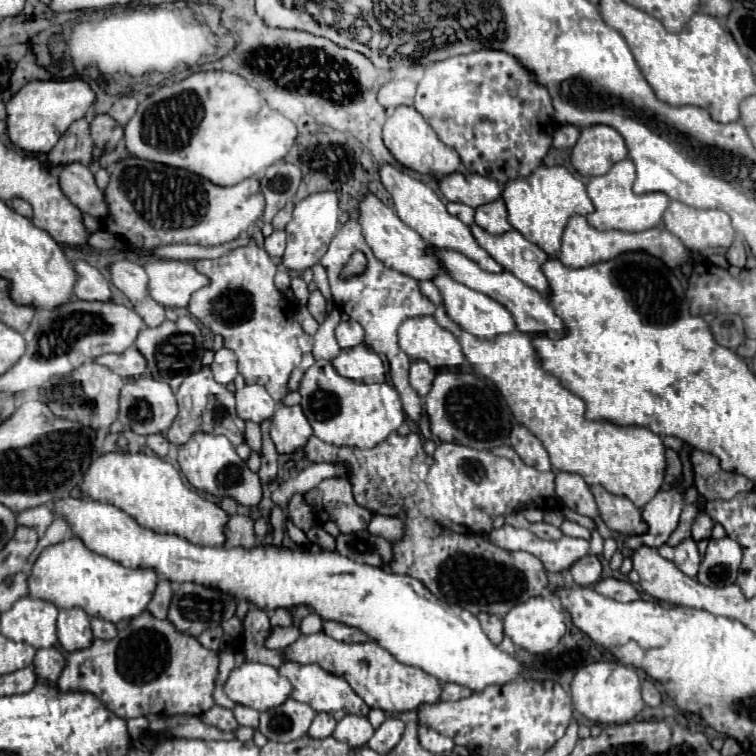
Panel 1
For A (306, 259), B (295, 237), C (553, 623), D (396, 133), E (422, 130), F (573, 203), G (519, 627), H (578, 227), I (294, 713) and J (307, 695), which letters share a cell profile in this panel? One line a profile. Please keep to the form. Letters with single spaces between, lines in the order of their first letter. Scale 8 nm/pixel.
A B
C G
D E
F
H
I
J

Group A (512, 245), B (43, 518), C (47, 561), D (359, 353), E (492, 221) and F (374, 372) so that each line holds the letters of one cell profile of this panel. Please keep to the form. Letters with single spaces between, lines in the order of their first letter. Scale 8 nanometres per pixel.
A
B
C
D F
E

